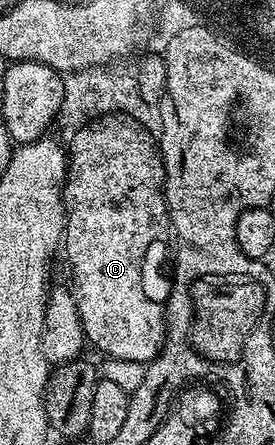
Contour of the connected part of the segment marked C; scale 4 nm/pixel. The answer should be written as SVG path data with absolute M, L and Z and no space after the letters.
M103 119L96 121L95 127L86 128L81 132L80 139L73 145L72 184L65 189L65 203L67 205L67 251L71 255L73 273L69 277L70 282L75 282L73 294L77 301L77 309L81 317L83 333L88 344L91 343L108 359L120 359L121 361L137 361L144 365L151 362L159 354L159 348L163 346L163 309L167 305L167 298L171 292L170 286L159 280L159 266L163 258L168 258L169 247L163 242L168 242L171 231L171 218L167 216L167 197L159 193L160 172L158 160L155 159L155 147L151 147L151 139L143 135L140 127L136 127L132 119Z

